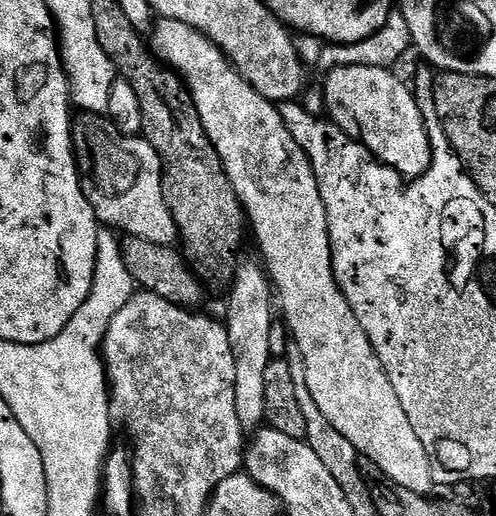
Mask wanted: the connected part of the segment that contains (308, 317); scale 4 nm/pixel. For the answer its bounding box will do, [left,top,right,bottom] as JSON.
[151,19,435,495]

